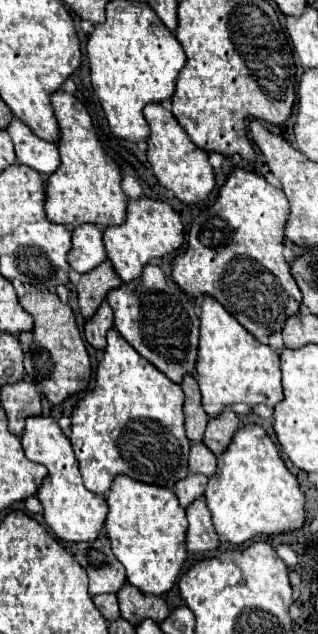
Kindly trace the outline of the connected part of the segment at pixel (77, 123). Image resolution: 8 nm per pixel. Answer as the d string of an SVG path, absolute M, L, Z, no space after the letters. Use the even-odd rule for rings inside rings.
M63 90L53 94L51 102L61 128L61 140L59 140L61 166L53 176L47 178L45 184L49 220L63 226L101 224L107 228L123 224L129 198L121 190L121 170L117 162L109 162L103 146L99 144L87 108L75 96Z

